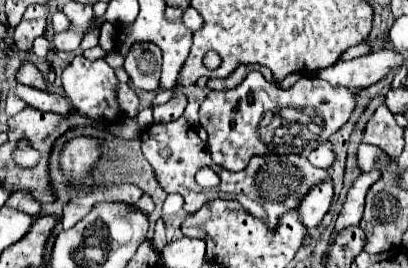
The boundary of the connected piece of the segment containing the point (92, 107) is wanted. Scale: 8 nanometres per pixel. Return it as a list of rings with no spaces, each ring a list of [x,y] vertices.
[[[76,56],[72,60],[72,64],[62,72],[62,84],[64,84],[66,96],[70,98],[72,106],[80,114],[86,114],[94,120],[102,120],[102,118],[108,118],[108,116],[118,116],[118,110],[116,110],[118,80],[114,76],[114,70],[106,64],[106,60],[90,62],[84,56]]]

